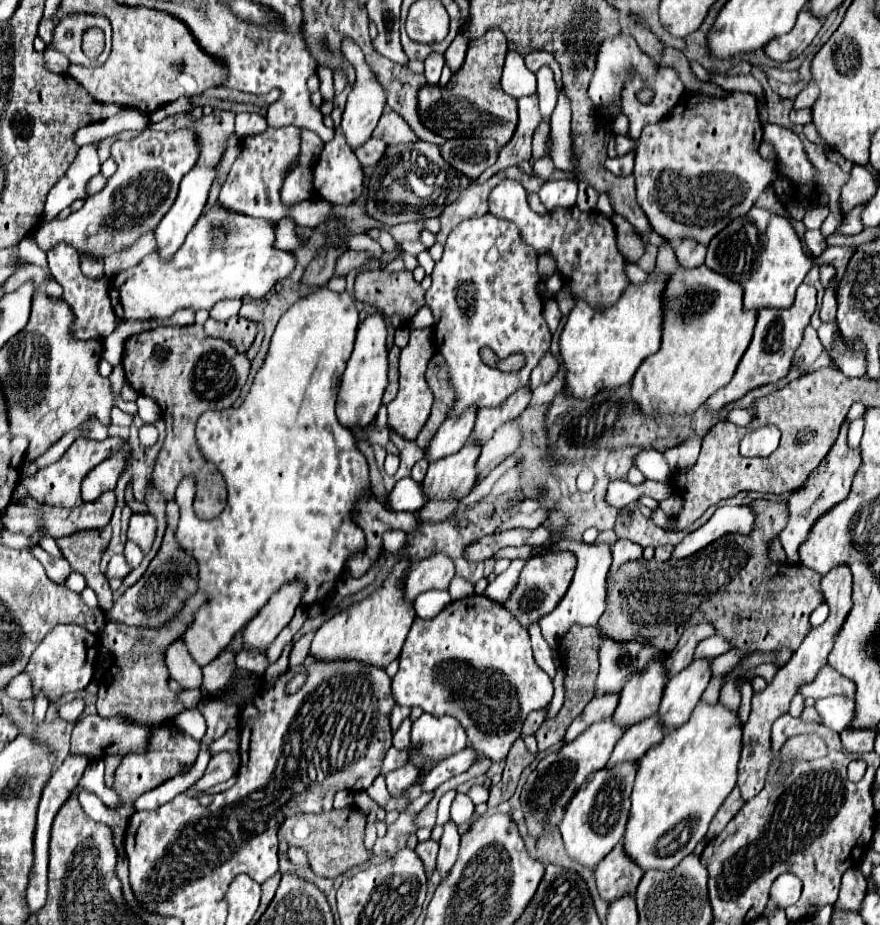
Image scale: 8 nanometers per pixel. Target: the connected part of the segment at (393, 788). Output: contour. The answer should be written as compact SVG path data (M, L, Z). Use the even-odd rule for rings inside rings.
M406 763L404 767L398 767L390 773L386 773L386 785L388 785L388 793L392 797L398 797L398 795L406 795L410 785L416 781L418 777L418 767L412 765L412 763Z

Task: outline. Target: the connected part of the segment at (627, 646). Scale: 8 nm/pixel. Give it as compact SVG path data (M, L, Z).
M602 639L600 645L600 673L596 679L596 695L604 693L620 693L628 677L642 667L656 655L658 649L650 645L640 645L636 641L630 643L616 643L612 639Z

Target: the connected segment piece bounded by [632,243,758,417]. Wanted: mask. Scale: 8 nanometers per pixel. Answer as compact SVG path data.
M668 243L658 247L656 267L660 267L662 271L668 271L668 277L670 277L670 285L664 291L662 347L658 349L658 353L644 359L644 363L638 367L632 379L632 399L640 407L640 411L644 411L644 415L648 417L656 413L692 415L710 395L714 395L718 389L730 383L744 351L750 345L758 311L756 309L744 311L742 307L744 289L740 287L740 283L734 283L720 273L714 273L706 265L696 267L692 271L680 271L680 267L676 267L676 257L672 255L672 247Z

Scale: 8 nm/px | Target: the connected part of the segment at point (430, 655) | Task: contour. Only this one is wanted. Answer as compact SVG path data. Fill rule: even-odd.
M472 595L460 601L452 601L436 619L416 617L406 643L400 653L400 669L392 679L392 695L396 705L422 707L424 713L434 717L456 717L466 729L472 747L490 757L492 763L506 759L510 747L520 739L524 719L530 711L538 711L552 701L552 679L536 665L532 657L528 631L504 609L500 603L490 601L484 595Z

